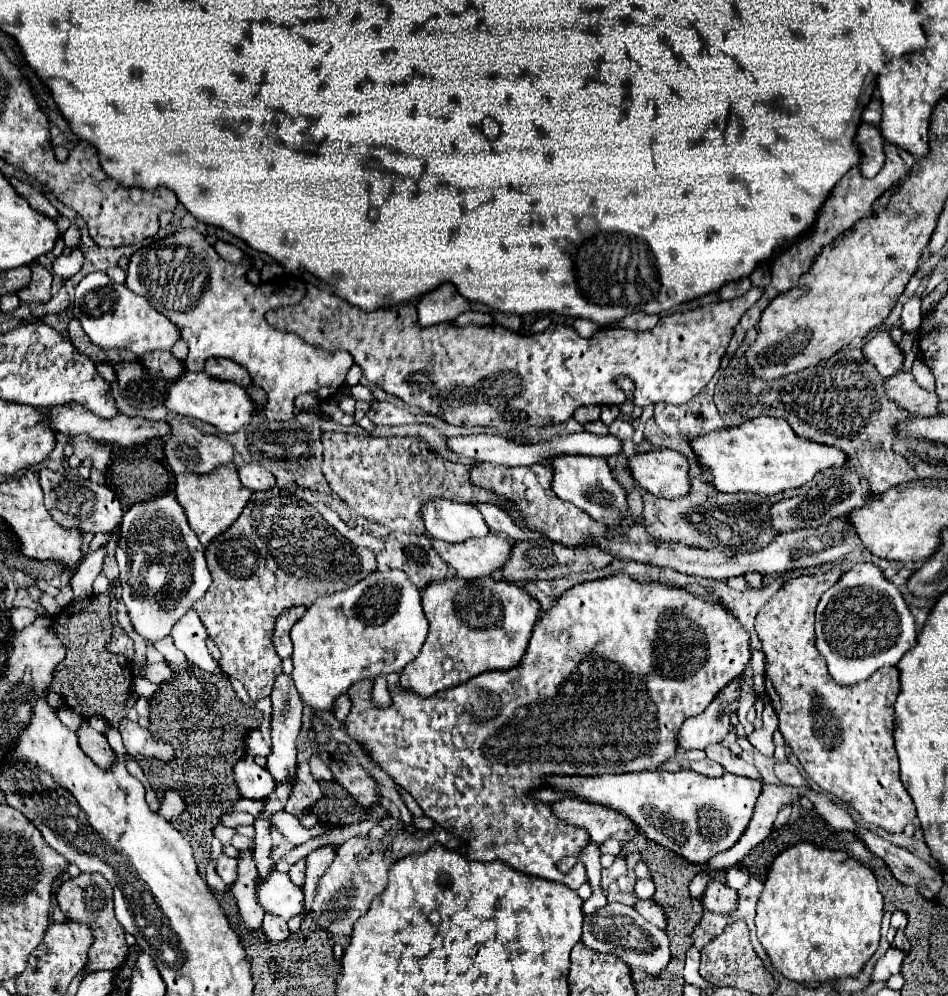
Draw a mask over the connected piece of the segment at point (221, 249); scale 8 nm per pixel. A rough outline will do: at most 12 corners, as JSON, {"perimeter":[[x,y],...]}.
{"perimeter":[[215,242],[223,260],[241,264],[245,254],[227,242]]}

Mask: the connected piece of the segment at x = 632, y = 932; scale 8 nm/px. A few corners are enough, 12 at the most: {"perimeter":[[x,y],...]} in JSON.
{"perimeter":[[609,902],[581,942],[657,976],[669,938],[631,906]]}

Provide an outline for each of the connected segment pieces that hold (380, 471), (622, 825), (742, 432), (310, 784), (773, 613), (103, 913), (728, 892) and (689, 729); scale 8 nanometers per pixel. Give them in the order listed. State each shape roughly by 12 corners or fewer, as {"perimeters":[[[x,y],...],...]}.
{"perimeters":[[[325,432],[323,474],[357,514],[425,534],[431,500],[495,502],[415,438]],[[563,798],[551,812],[597,844],[635,826],[619,812]],[[783,418],[697,436],[721,492],[773,496],[843,468]],[[309,742],[298,743],[295,788],[285,810],[301,816],[321,798],[321,788],[311,776],[306,759]],[[841,568],[759,610],[765,694],[809,778],[901,834],[899,670],[831,680],[817,602]],[[99,874],[57,888],[67,920],[87,924],[93,944],[85,972],[127,962],[125,930],[113,914],[113,888]],[[715,878],[703,906],[727,916],[737,908],[737,890]],[[745,676],[731,680],[679,732],[685,750],[721,742],[737,712]]]}

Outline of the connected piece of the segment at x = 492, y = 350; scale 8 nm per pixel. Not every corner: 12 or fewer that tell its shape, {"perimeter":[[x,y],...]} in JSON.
{"perimeter":[[313,284],[265,318],[451,426],[691,400],[759,300],[647,332],[423,328]]}

